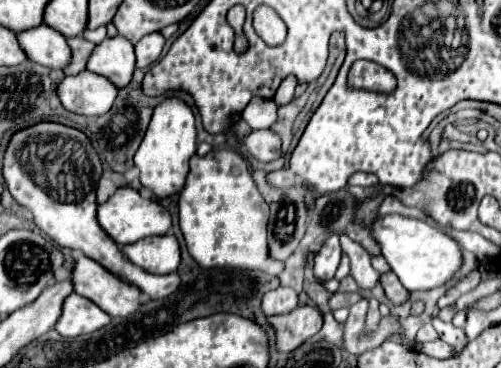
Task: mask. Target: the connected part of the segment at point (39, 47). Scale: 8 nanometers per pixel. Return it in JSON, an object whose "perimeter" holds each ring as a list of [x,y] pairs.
{"perimeter":[[[39,25],[25,33],[17,33],[21,49],[25,49],[31,61],[45,65],[49,69],[65,69],[71,63],[71,47],[67,39],[51,29],[49,25]]]}

